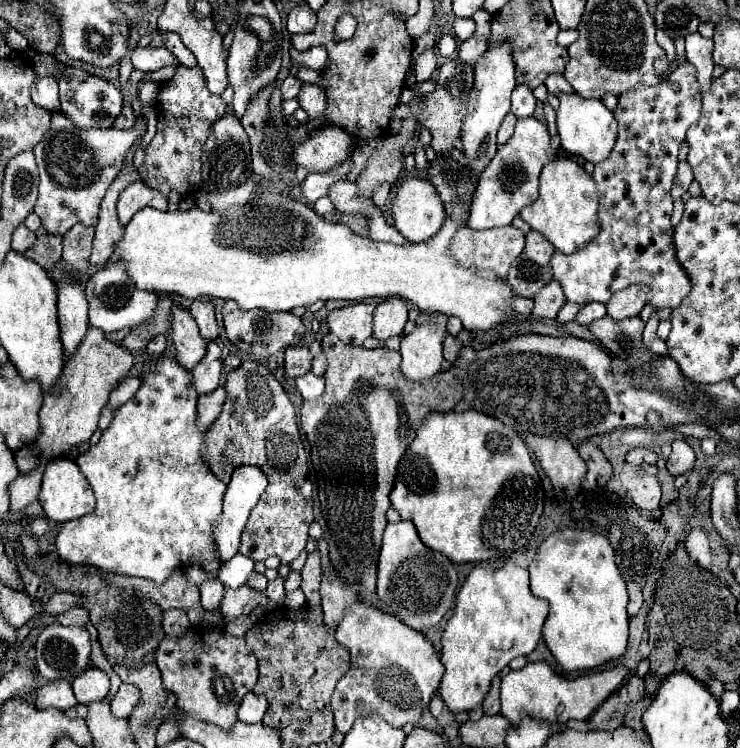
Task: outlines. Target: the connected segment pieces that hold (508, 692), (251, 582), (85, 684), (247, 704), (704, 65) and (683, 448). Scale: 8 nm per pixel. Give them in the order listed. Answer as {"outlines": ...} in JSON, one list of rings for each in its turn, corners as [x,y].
{"outlines":[[[[538,660],[538,662],[528,662],[520,670],[510,670],[502,678],[502,692],[500,692],[500,714],[508,718],[512,724],[520,722],[520,716],[534,716],[550,722],[568,722],[570,718],[576,720],[586,720],[612,692],[616,692],[622,682],[626,680],[628,670],[624,666],[614,666],[602,672],[594,674],[584,674],[578,678],[566,678],[560,676],[550,668],[550,664]]],[[[252,572],[252,576],[248,578],[248,582],[246,582],[252,590],[258,590],[258,592],[264,592],[266,590],[266,584],[268,584],[268,580],[266,580],[266,576],[264,574],[260,574],[260,572]]],[[[86,668],[74,680],[74,694],[80,704],[92,704],[104,700],[110,690],[110,678],[100,668]]],[[[248,692],[240,704],[240,710],[238,710],[238,718],[246,724],[256,724],[256,722],[262,722],[262,716],[268,708],[268,702],[264,696],[258,696],[254,692]]],[[[698,32],[688,34],[686,38],[686,60],[696,66],[698,70],[698,82],[702,92],[706,92],[710,88],[712,82],[712,70],[714,70],[714,62],[712,62],[712,40],[700,36]]],[[[674,440],[672,442],[672,454],[666,462],[666,468],[672,476],[680,476],[692,470],[694,466],[694,450],[686,440]]]]}

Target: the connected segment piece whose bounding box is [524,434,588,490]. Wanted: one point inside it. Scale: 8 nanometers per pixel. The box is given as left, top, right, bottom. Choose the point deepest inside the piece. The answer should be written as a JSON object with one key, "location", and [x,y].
{"location":[558,458]}

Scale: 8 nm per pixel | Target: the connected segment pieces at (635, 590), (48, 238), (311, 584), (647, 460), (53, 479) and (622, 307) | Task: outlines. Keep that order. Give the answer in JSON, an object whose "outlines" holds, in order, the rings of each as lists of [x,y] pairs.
{"outlines":[[[[628,584],[628,596],[630,596],[630,600],[628,600],[628,616],[634,616],[642,606],[642,590],[638,586],[634,586],[634,584]]],[[[40,234],[30,250],[24,252],[28,258],[38,262],[44,270],[54,268],[62,258],[62,236],[60,234]]],[[[314,550],[312,554],[308,554],[308,560],[302,568],[302,592],[308,600],[308,604],[320,604],[320,552]]],[[[632,448],[626,454],[628,464],[656,464],[656,460],[658,460],[658,456],[648,448]]],[[[54,458],[54,460],[48,462],[48,466],[44,470],[42,490],[40,490],[40,504],[42,504],[42,508],[44,508],[44,512],[50,520],[68,522],[68,520],[82,518],[82,516],[90,514],[96,506],[96,500],[94,500],[92,486],[88,484],[88,480],[80,472],[80,468],[68,458]]],[[[634,284],[632,288],[624,288],[616,292],[612,300],[608,300],[606,304],[608,316],[612,316],[614,320],[638,316],[646,304],[646,296],[648,296],[648,288],[644,288],[644,284]]]]}

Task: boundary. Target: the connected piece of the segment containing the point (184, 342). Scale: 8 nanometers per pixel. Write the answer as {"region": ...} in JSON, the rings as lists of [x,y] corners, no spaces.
{"region":[[[180,304],[172,310],[172,322],[170,322],[170,334],[168,334],[176,346],[176,358],[184,368],[194,368],[202,356],[206,354],[206,340],[198,332],[198,324],[192,320],[190,312],[182,308]]]}

